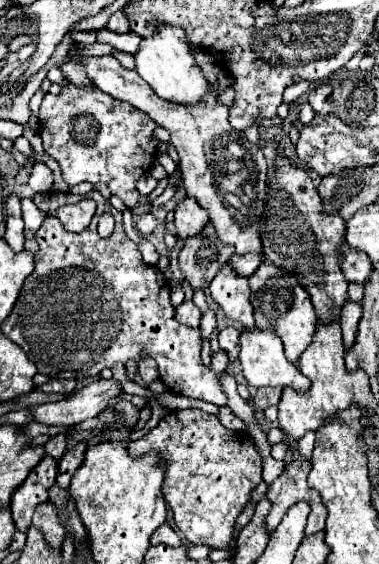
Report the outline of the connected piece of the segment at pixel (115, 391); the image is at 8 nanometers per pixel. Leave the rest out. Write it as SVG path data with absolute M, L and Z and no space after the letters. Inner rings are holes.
M96 380L86 384L82 390L66 396L60 402L54 404L42 404L42 406L30 406L36 422L48 424L48 426L76 426L88 418L96 418L100 412L108 408L108 402L112 398L118 398L122 394L122 386L118 380Z

